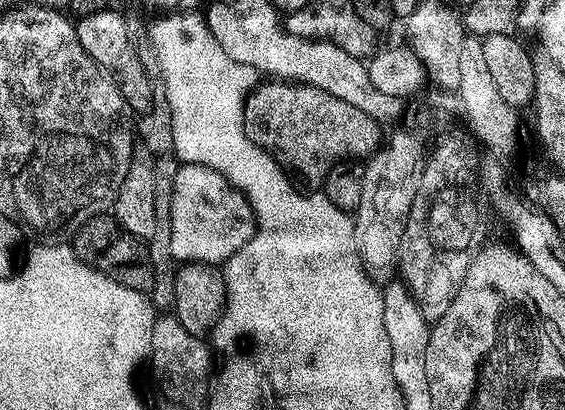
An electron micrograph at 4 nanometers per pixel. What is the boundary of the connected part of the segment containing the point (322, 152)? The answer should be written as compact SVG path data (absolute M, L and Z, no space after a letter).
M266 81L266 84L264 83L255 86L247 96L246 118L252 128L254 142L270 152L270 156L282 166L282 170L291 176L299 175L306 183L322 185L325 184L326 174L334 166L343 161L365 160L379 150L379 120L375 116L356 109L356 105L348 105L348 101L340 101L340 97L332 97L332 93L324 93L324 89L295 85L290 81Z

